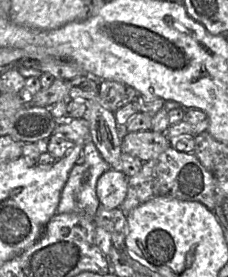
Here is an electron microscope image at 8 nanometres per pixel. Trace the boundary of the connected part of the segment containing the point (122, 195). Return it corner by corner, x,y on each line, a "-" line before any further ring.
119,170
104,172
96,184
96,194
100,204
108,209
119,208
126,198
128,177

